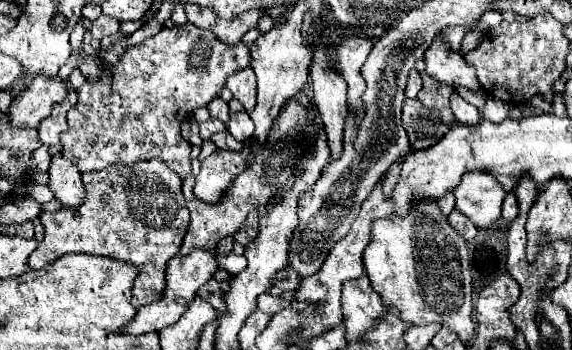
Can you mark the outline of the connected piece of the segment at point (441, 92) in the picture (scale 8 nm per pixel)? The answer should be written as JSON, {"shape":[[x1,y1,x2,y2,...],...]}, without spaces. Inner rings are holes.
{"shape":[[424,83,426,87,422,87,422,91,418,93,418,101,426,107,434,107,440,109,442,113,442,121,446,125,454,125,456,117,450,109,450,95,454,93,454,87,436,87,436,83]]}

